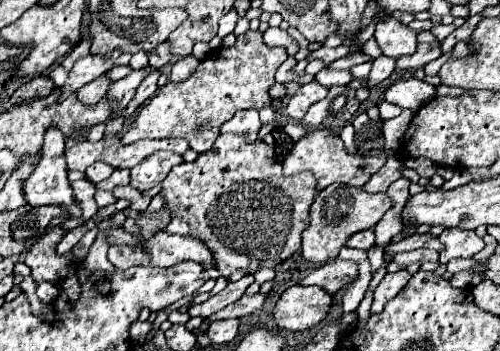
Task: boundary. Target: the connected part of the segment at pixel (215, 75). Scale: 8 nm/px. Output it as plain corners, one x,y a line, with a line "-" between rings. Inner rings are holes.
260,31
238,35
234,45
220,47
216,53
202,59
190,79
182,83
170,81
158,89
156,95
140,109
136,121
124,133
122,143
128,145
138,139
184,137
196,153
210,151
220,135
220,125
232,119
238,109
262,109
272,103
268,89
274,85
274,73
286,57
288,55
282,47
268,47
262,41

